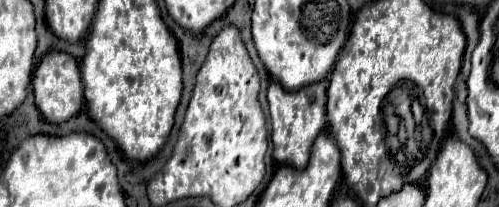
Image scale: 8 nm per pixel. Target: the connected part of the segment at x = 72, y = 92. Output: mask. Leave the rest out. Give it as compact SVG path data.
M63 51L45 53L33 73L31 83L33 83L35 105L49 123L63 123L71 119L83 105L83 85L81 85L79 63L69 53L63 53Z

